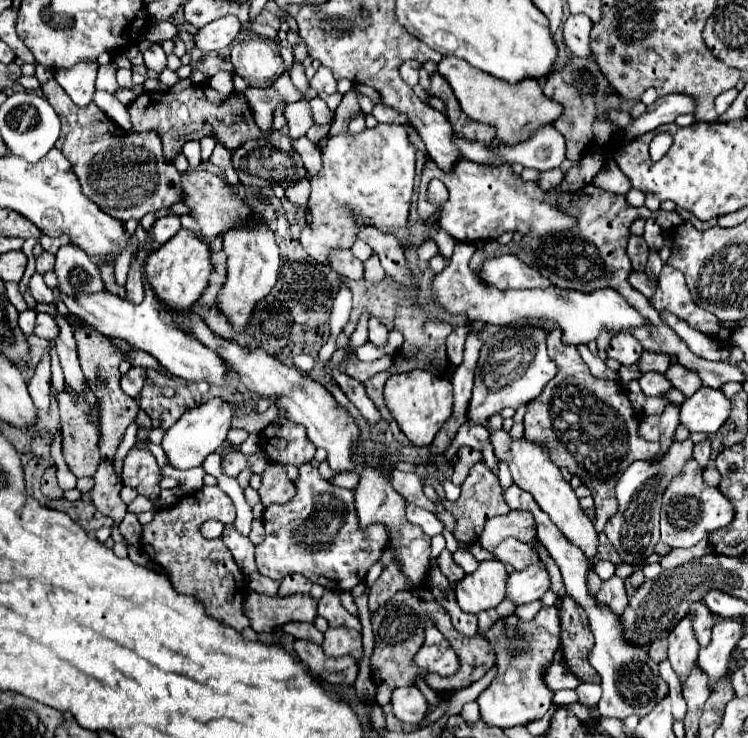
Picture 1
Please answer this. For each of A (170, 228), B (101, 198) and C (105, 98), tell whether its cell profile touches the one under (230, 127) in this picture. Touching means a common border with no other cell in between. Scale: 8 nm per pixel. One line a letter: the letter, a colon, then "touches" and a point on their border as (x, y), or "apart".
A: apart
B: touches (160, 139)
C: touches (130, 118)

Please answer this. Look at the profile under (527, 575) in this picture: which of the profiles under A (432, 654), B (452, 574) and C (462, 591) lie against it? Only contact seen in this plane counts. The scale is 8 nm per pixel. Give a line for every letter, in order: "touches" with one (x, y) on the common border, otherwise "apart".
A: apart
B: apart
C: touches (505, 586)

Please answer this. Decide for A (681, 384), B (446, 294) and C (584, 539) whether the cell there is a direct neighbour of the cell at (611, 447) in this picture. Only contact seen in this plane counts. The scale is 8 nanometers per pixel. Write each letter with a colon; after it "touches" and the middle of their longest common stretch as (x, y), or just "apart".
A: apart
B: touches (562, 340)
C: touches (545, 450)

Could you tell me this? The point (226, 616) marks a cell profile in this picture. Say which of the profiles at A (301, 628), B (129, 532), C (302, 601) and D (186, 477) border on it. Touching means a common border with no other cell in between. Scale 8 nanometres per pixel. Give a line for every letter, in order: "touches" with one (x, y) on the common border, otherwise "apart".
A: apart
B: touches (140, 535)
C: touches (244, 610)
D: touches (194, 492)

